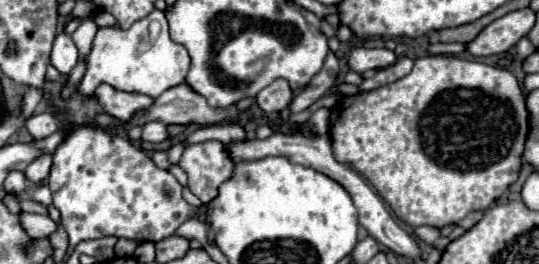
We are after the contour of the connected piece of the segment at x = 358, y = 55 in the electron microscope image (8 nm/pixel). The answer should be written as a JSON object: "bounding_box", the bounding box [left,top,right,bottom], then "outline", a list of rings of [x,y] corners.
{"bounding_box":[350,47,396,73],"outline":[[[356,47],[350,53],[350,69],[356,73],[364,73],[368,69],[384,69],[390,67],[392,63],[396,63],[396,55],[390,49],[364,49],[364,47]]]}

